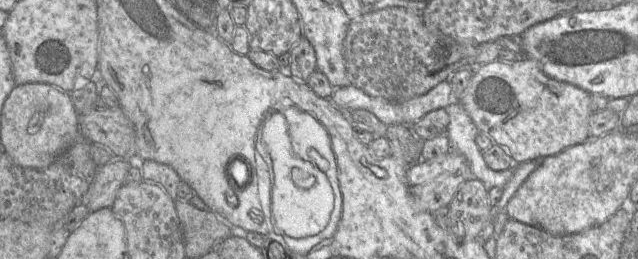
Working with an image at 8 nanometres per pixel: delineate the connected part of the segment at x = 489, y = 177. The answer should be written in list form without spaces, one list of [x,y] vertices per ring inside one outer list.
[[[453,98],[452,103],[445,110],[450,119],[446,135],[450,140],[451,150],[462,154],[467,159],[472,178],[480,180],[487,191],[493,187],[504,187],[512,178],[516,164],[503,171],[489,168],[483,152],[475,142],[479,131],[460,101]]]

